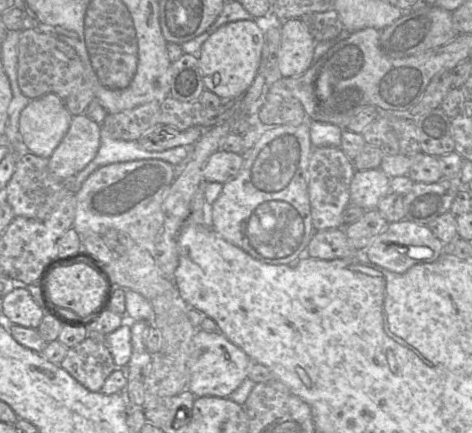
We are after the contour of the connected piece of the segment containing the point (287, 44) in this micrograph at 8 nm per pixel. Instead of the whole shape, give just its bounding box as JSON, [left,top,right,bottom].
[278,18,316,75]

